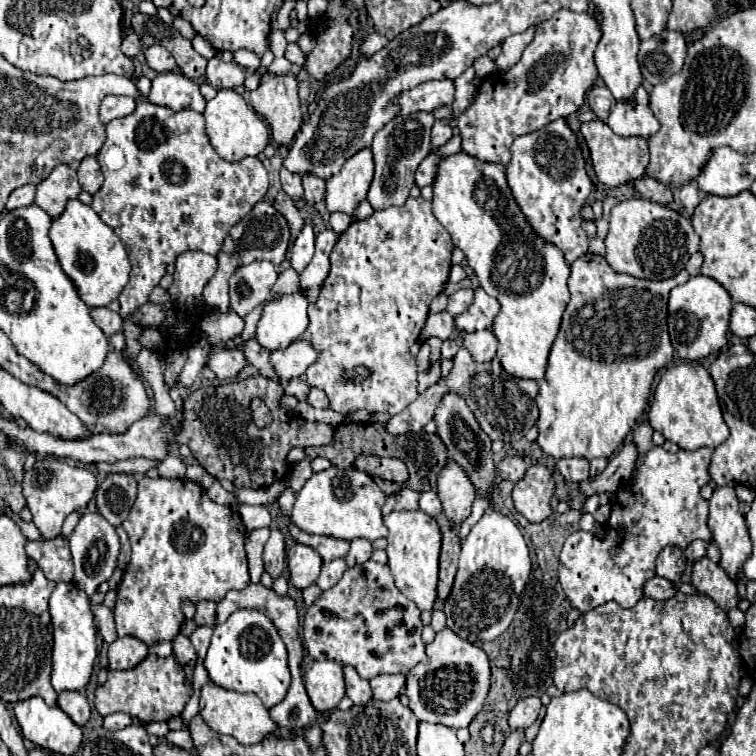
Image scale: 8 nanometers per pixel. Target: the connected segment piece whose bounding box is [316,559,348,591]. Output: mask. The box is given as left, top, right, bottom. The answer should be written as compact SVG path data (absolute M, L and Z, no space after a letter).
M334 559L334 561L330 561L330 563L324 563L324 565L322 565L322 573L320 573L316 585L318 585L322 591L330 589L332 585L336 585L336 583L340 581L340 577L344 575L346 569L348 569L348 567L346 567L346 561L344 561L344 559Z

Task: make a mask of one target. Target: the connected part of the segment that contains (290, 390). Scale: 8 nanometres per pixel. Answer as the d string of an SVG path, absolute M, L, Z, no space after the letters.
M292 379L292 383L286 387L286 393L288 395L296 395L300 401L306 399L308 391L310 391L310 387L304 381L300 381L300 379Z

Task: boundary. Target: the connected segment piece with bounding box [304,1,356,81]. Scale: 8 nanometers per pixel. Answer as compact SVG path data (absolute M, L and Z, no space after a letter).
M330 3L326 11L334 21L322 31L316 31L316 47L306 57L304 69L314 79L324 79L326 75L334 73L338 63L350 57L354 47L354 33L356 29L348 23L348 7L344 3Z

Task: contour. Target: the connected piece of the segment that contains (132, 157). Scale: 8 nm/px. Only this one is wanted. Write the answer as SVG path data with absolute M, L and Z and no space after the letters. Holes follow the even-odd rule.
M142 101L136 105L134 113L112 119L106 125L106 141L98 153L98 161L104 173L102 187L92 195L92 209L100 215L100 219L114 229L114 233L122 239L128 259L130 259L130 281L122 289L120 301L120 315L128 317L132 309L138 309L148 301L150 291L160 283L162 275L166 273L166 265L174 263L176 257L184 251L198 249L210 255L218 255L228 229L246 217L252 207L264 199L268 191L268 171L264 169L258 157L244 157L240 161L224 161L212 149L202 113L184 109L172 111L168 107L154 105L150 101ZM110 147L118 147L126 153L126 163L122 169L108 169L104 163L104 153Z

